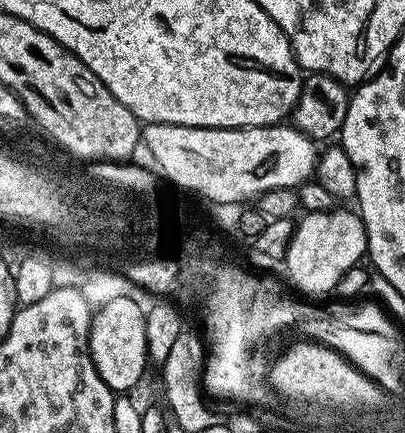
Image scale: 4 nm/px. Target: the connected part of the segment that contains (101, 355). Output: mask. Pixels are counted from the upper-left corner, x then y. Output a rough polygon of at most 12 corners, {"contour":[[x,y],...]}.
{"contour":[[130,298],[93,313],[90,357],[115,394],[148,369],[146,314]]}

